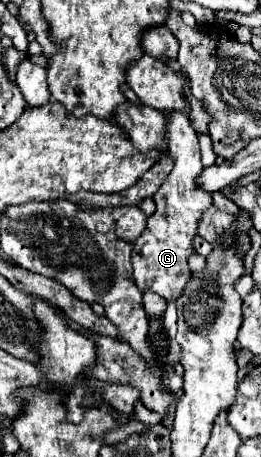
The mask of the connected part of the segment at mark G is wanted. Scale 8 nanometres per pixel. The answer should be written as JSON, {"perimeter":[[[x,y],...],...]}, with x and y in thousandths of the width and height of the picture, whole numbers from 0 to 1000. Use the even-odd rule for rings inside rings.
{"perimeter":[[[659,243],[659,256],[636,269],[636,291],[644,339],[667,348],[667,370],[636,400],[621,400],[621,409],[590,427],[598,462],[567,475],[559,501],[513,532],[506,589],[513,615],[544,641],[575,632],[628,659],[667,659],[682,654],[682,646],[697,646],[713,619],[728,619],[736,611],[720,567],[728,558],[751,558],[736,532],[743,519],[759,519],[759,479],[805,457],[812,427],[797,418],[774,418],[774,409],[751,409],[743,400],[743,392],[759,392],[759,379],[774,379],[782,365],[766,357],[759,295],[736,282],[720,256],[705,247]]]}

